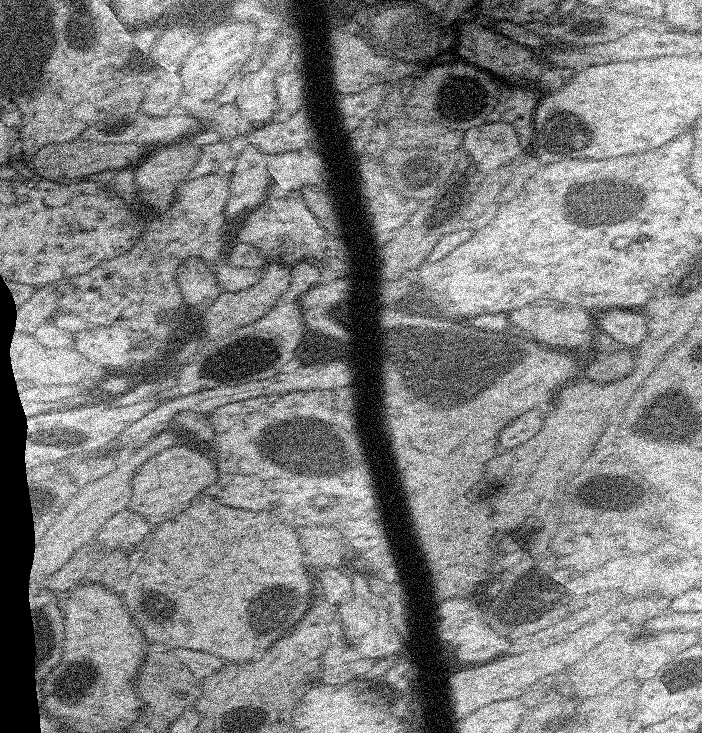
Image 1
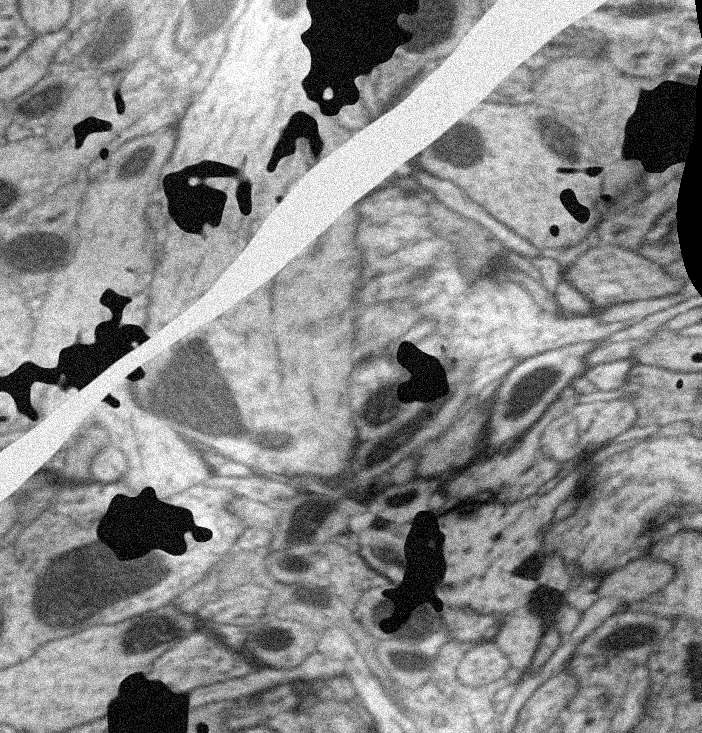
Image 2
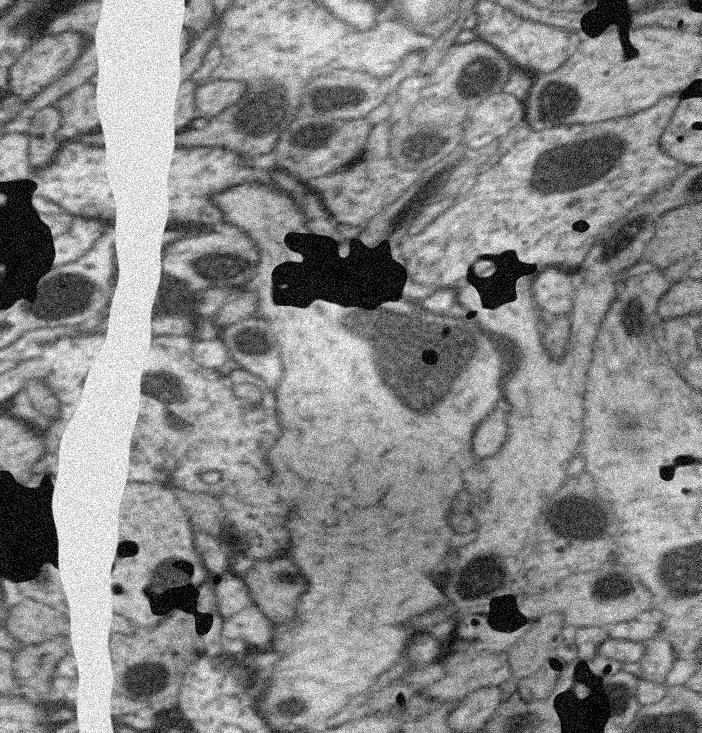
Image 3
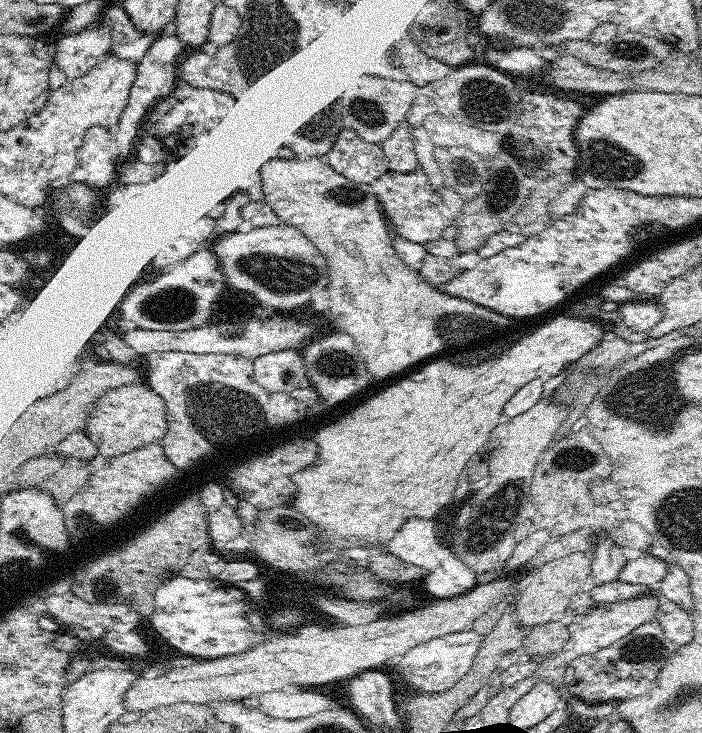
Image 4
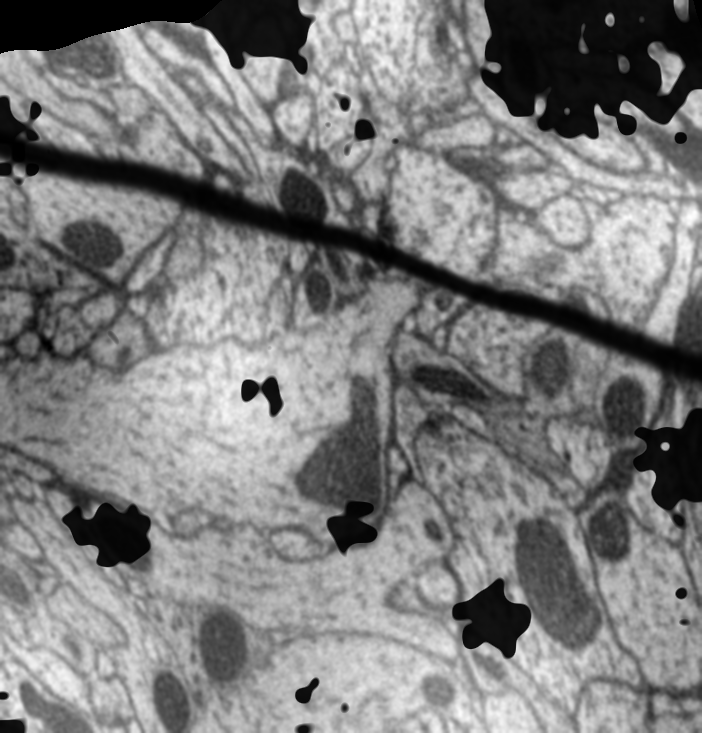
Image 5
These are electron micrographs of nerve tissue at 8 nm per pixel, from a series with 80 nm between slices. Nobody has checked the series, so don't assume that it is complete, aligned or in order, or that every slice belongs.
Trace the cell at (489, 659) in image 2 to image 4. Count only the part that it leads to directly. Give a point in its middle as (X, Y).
(226, 22)

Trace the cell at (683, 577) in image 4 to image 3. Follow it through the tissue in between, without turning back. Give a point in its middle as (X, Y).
(658, 659)

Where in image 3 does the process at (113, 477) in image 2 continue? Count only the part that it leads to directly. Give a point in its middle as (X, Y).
(552, 289)

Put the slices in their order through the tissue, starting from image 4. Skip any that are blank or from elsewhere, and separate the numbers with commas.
4, 1, 3, 5, 2

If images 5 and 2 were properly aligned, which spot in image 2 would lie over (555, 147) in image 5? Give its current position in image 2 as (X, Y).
(559, 659)

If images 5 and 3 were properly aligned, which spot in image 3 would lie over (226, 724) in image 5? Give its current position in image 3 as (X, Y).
(648, 535)

